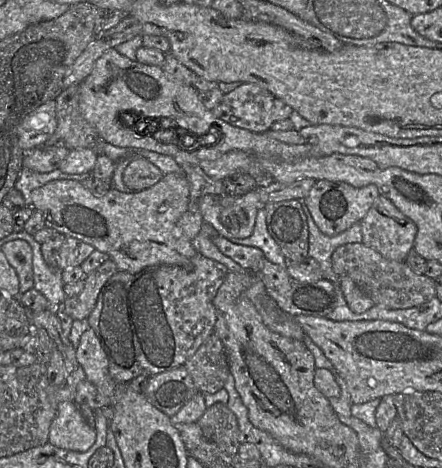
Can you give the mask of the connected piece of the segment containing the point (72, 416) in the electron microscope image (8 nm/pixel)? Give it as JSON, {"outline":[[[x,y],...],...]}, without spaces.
{"outline":[[[61,402],[50,425],[48,442],[62,449],[84,452],[95,440],[95,428],[84,420],[77,404]]]}

